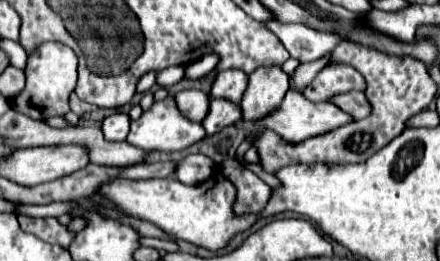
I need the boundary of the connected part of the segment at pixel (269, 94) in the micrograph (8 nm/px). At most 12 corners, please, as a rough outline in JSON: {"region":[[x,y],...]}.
{"region":[[281,66],[249,74],[243,120],[273,112],[287,92]]}

